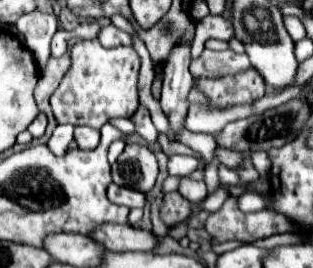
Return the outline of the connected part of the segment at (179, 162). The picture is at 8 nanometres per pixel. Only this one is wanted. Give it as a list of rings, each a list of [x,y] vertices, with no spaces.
[[[173,155],[167,163],[167,169],[171,175],[189,175],[191,171],[195,171],[201,165],[201,161],[197,157],[189,157],[189,155]]]

